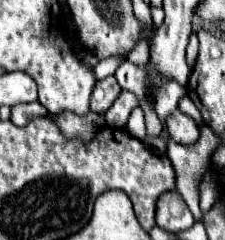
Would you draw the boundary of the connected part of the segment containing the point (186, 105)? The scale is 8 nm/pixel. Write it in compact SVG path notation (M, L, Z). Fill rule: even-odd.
M184 97L182 101L180 101L180 105L178 105L178 109L180 111L186 111L198 125L202 125L202 117L200 117L200 111L196 109L196 105L190 101L190 97Z

